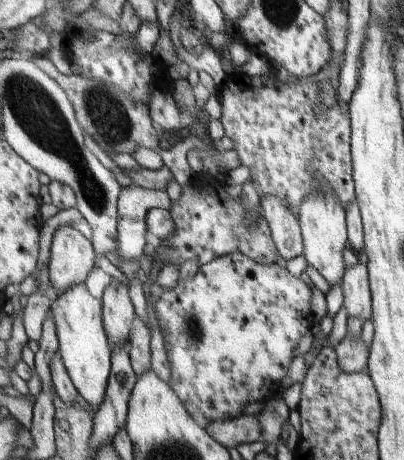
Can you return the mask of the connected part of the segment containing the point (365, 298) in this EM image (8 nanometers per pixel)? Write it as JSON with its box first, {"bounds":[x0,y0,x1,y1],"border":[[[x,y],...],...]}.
{"bounds":[342,261,373,321],"border":[[[358,261],[356,264],[345,266],[342,282],[343,305],[348,316],[357,316],[364,321],[370,319],[373,308],[367,265]]]}

